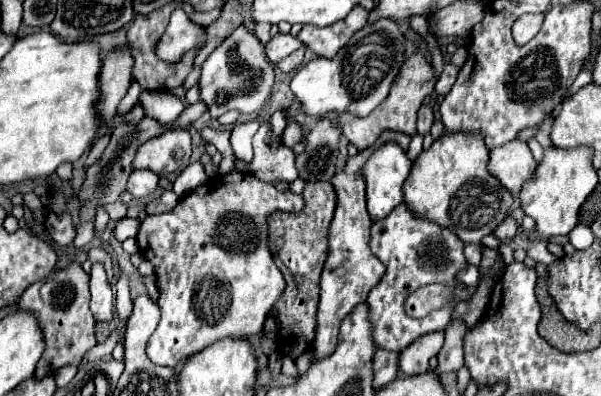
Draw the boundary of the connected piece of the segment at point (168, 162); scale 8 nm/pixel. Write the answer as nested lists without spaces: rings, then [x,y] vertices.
[[[187,129],[165,131],[139,147],[133,169],[151,169],[153,173],[171,173],[185,169],[191,157],[191,135]]]

